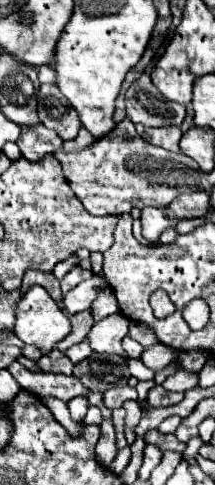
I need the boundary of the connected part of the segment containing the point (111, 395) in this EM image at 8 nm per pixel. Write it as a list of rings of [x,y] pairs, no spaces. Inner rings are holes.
[[[124,385],[124,387],[114,387],[114,389],[108,389],[104,393],[104,403],[108,409],[116,409],[116,407],[122,407],[124,401],[128,399],[138,399],[136,395],[136,389],[130,387],[130,385]]]

